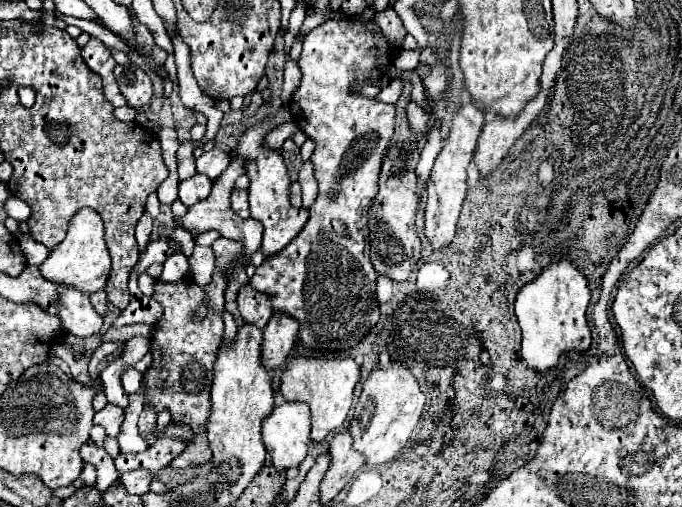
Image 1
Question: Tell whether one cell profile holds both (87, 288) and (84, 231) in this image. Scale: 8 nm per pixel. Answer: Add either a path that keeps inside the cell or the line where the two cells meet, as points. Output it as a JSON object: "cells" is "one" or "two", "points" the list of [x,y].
{"cells":"one","points":[[81,278],[76,256]]}

